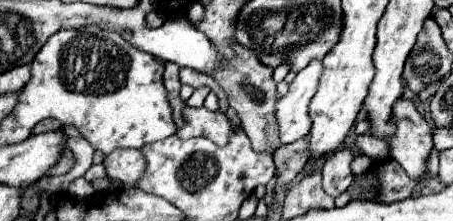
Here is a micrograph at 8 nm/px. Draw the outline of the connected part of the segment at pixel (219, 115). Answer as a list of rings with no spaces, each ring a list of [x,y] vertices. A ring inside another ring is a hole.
[[[187,107],[183,111],[183,117],[185,117],[185,125],[181,129],[177,129],[177,135],[181,139],[205,135],[213,143],[225,145],[231,139],[231,135],[235,133],[235,129],[239,129],[227,119],[227,115],[223,111],[209,111],[205,107],[199,107],[199,109]]]

